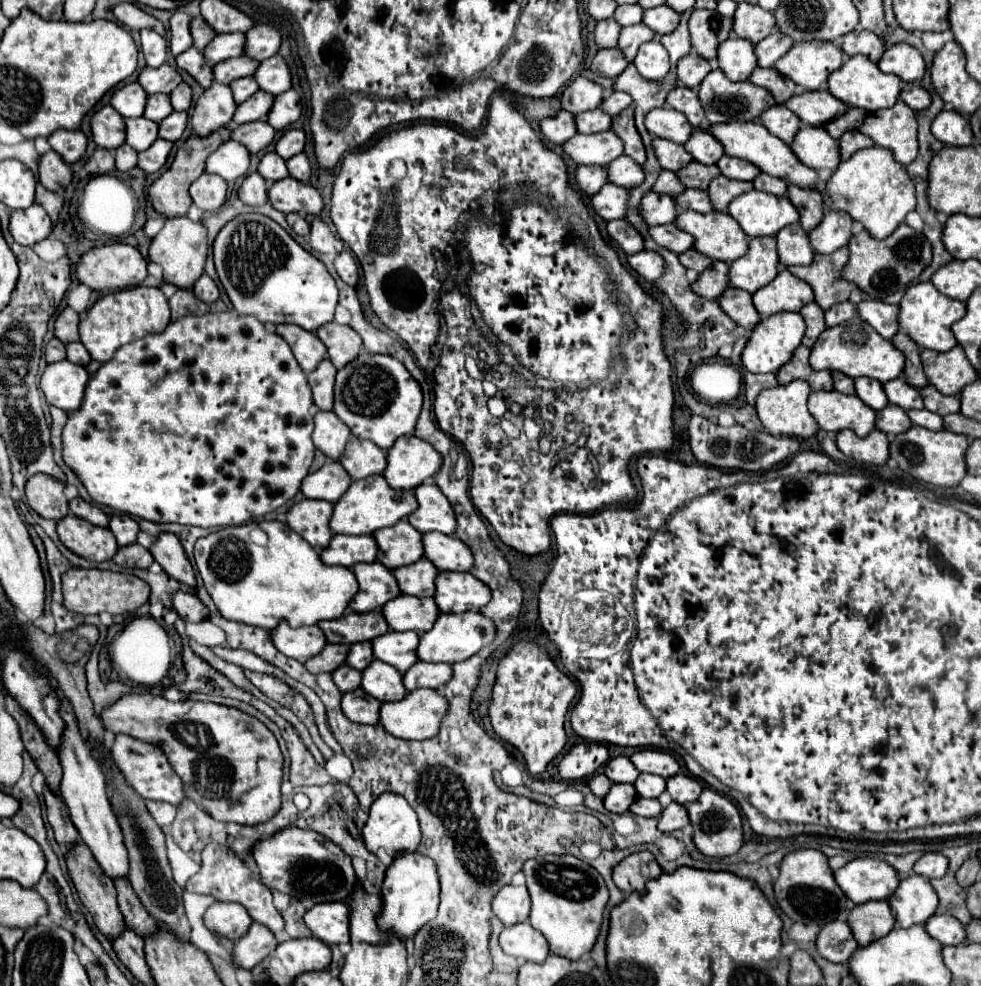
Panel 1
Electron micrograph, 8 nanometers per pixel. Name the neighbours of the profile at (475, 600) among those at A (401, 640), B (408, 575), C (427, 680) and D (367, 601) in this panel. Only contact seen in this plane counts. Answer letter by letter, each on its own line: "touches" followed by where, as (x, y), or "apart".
A: apart
B: touches (435, 584)
C: apart
D: apart

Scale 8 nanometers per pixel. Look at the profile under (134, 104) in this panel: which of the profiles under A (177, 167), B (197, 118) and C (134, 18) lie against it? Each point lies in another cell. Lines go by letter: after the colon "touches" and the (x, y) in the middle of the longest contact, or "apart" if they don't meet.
A: apart
B: apart
C: apart

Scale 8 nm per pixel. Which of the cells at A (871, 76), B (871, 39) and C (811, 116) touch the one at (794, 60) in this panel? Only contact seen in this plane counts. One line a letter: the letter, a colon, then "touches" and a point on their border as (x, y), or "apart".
A: touches (832, 72)
B: touches (843, 52)
C: touches (817, 89)

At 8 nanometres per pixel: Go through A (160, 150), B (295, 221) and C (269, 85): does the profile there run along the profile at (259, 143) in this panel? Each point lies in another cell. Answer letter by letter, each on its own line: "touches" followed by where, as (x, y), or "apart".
A: apart
B: apart
C: apart

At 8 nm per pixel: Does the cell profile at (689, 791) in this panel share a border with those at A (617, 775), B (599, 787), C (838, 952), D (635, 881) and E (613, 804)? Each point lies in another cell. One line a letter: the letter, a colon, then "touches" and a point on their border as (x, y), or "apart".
A: apart
B: apart
C: apart
D: apart
E: apart

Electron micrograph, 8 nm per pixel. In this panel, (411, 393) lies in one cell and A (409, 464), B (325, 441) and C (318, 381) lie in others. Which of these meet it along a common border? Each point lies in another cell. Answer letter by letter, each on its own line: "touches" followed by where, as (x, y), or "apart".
A: touches (397, 438)
B: touches (342, 422)
C: touches (333, 389)

